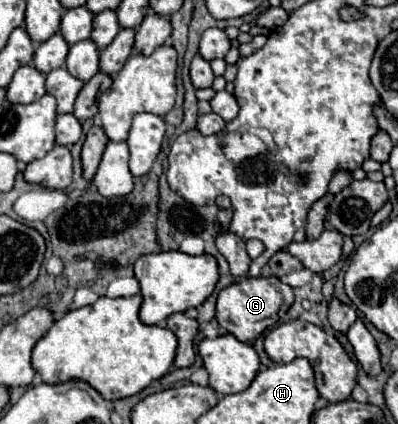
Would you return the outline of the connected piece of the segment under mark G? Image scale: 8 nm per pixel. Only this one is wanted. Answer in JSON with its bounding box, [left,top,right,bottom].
[216,277,294,343]

